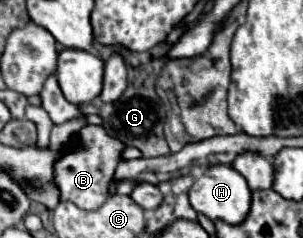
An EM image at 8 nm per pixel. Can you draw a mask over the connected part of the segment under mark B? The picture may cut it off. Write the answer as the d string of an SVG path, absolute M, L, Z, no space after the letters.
M89 125L79 131L85 141L85 149L67 149L67 153L55 163L55 183L61 193L61 201L73 201L81 209L97 209L109 197L109 185L113 171L121 161L123 145L121 141L109 137L109 133L99 125Z

